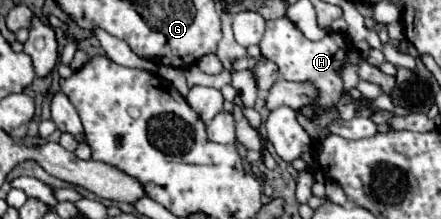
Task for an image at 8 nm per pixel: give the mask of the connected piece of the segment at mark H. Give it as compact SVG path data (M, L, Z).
M280 17L274 21L266 21L266 33L260 41L260 51L262 51L262 57L266 57L278 65L280 77L284 77L288 81L312 83L318 89L318 95L312 99L312 103L298 109L298 113L302 113L306 119L312 121L318 117L318 109L330 111L338 103L338 99L344 91L342 89L342 71L348 63L348 53L350 53L350 45L344 39L344 35L334 35L332 31L328 31L324 39L310 41L302 35L302 31L288 17Z

